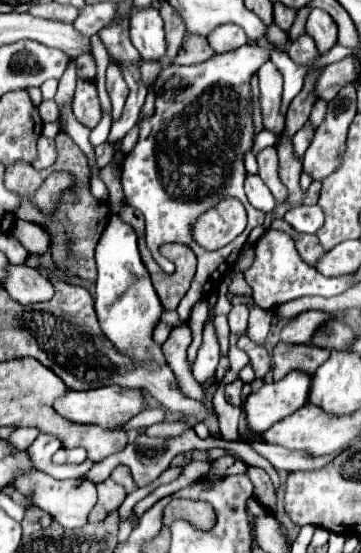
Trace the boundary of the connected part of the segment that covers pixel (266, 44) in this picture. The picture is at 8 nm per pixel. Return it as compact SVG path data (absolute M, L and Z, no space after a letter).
M266 39L257 40L258 44L266 49L271 50L270 61L280 69L282 77L284 77L284 93L282 93L282 115L286 115L292 99L300 93L302 85L304 85L304 77L308 73L306 67L296 65L286 53L279 53L272 50L271 43Z

